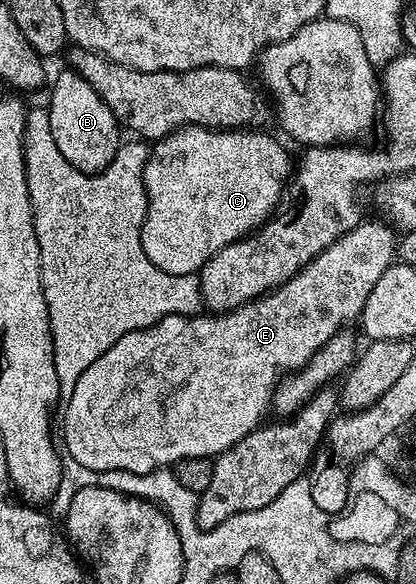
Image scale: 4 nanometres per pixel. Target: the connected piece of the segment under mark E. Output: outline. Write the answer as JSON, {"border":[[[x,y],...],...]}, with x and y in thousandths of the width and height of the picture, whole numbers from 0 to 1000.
{"border":[[[904,375],[906,378],[882,377],[858,384],[851,394],[822,399],[791,425],[774,428],[774,435],[757,438],[712,473],[700,473],[695,479],[685,479],[666,493],[623,507],[618,514],[591,517],[548,534],[474,538],[469,541],[401,541],[356,562],[322,565],[313,572],[284,579],[284,586],[274,586],[274,592],[264,592],[264,599],[255,599],[255,606],[245,606],[226,620],[226,627],[207,632],[188,647],[171,675],[159,682],[156,692],[163,693],[154,699],[154,760],[149,753],[149,767],[159,781],[159,772],[163,772],[166,784],[188,800],[204,801],[214,812],[317,808],[327,815],[363,815],[425,795],[438,784],[486,784],[488,781],[517,784],[553,764],[563,764],[563,757],[591,750],[591,743],[601,743],[611,735],[627,731],[630,721],[637,717],[632,712],[647,711],[654,697],[654,673],[661,671],[668,652],[690,644],[692,639],[714,637],[716,632],[731,630],[736,620],[745,620],[745,613],[755,613],[760,601],[774,592],[784,592],[784,586],[793,586],[793,579],[803,579],[808,568],[837,558],[837,553],[853,541],[858,546],[873,536],[880,510],[889,510],[889,497],[899,497],[909,476],[918,476],[918,469],[928,469],[928,462],[947,449],[947,440],[957,432],[954,399],[930,382],[916,380],[911,375]]]}

